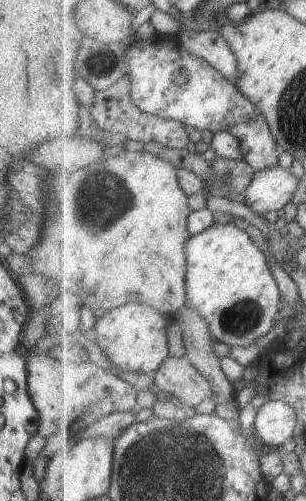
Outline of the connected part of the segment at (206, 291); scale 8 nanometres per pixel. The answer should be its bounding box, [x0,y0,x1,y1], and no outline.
[187,222,284,348]

